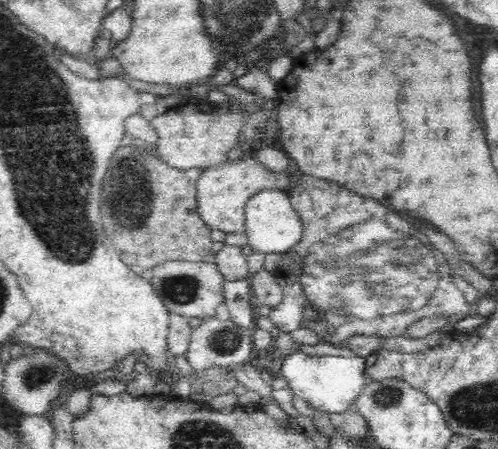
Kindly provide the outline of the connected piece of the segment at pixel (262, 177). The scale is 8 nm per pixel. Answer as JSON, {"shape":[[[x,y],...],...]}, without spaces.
{"shape":[[[253,155],[243,156],[235,162],[225,162],[220,166],[207,167],[202,171],[196,182],[197,211],[212,230],[220,230],[226,234],[245,233],[245,206],[249,198],[261,190],[287,192],[292,186],[288,173],[269,170]]]}

